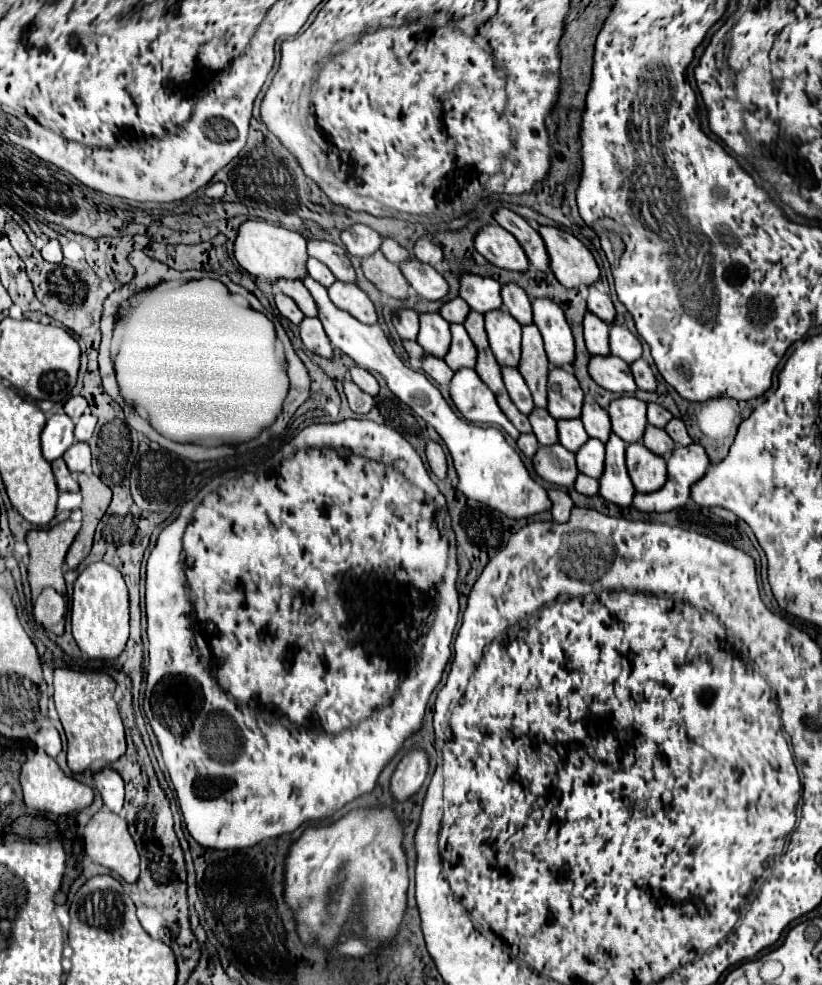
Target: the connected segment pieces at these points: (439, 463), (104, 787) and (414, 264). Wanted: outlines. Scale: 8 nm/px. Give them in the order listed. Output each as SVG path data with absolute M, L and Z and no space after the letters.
M437 442L427 444L427 460L429 460L429 466L431 466L433 474L439 480L445 480L445 476L447 476L447 462L445 462L445 454L443 454L443 450L441 450L441 446Z
M103 768L101 772L95 774L95 788L99 790L105 806L119 814L123 808L123 796L125 796L125 786L123 786L123 778L117 770L113 768Z
M405 260L401 264L401 272L411 288L425 300L441 300L449 292L447 280L429 264L419 260Z

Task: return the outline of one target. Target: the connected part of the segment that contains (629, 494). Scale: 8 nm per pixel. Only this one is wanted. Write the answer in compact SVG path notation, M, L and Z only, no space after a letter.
M611 434L609 442L605 444L607 458L605 458L605 472L599 478L601 484L601 496L621 508L633 504L635 486L627 474L625 466L625 448L627 444L619 440L619 436Z

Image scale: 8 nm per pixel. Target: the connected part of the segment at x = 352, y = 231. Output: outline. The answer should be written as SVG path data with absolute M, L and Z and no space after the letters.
M363 224L351 226L347 232L341 232L341 240L347 248L347 252L359 260L371 256L381 248L381 236Z

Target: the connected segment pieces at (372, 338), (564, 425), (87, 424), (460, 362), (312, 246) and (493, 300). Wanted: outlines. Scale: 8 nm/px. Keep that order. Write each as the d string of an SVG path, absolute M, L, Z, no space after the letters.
M307 276L303 284L307 286L307 290L311 292L311 296L319 306L319 318L331 344L339 348L343 354L347 354L351 360L355 360L355 364L359 364L361 368L369 372L379 372L385 378L389 390L411 410L415 410L429 426L433 426L437 434L445 440L445 446L453 458L459 476L459 490L469 500L477 500L493 510L499 510L507 518L515 518L515 520L551 510L551 498L547 496L547 490L541 488L529 476L519 454L507 444L505 436L497 428L481 428L465 420L459 420L457 414L451 410L451 406L445 402L445 398L441 396L441 392L425 378L425 374L409 370L399 360L399 356L393 352L387 336L379 326L361 324L349 312L337 308L329 300L327 288L311 280L311 276Z
M563 420L563 422L557 422L557 424L559 424L559 442L569 452L575 454L589 440L581 420Z
M85 412L85 414L79 418L77 426L75 426L75 438L77 438L79 442L87 442L87 440L93 436L95 426L97 426L95 416L93 416L91 412Z
M453 324L451 326L451 334L453 334L453 342L451 348L445 356L445 362L453 368L475 368L477 364L477 348L471 342L471 338L467 336L467 330L461 324Z
M311 240L309 242L309 256L321 260L339 282L355 282L355 270L349 262L345 248L325 242L325 240Z
M463 276L461 298L471 306L471 310L481 314L499 310L503 304L501 284L493 278L483 278L483 276Z

